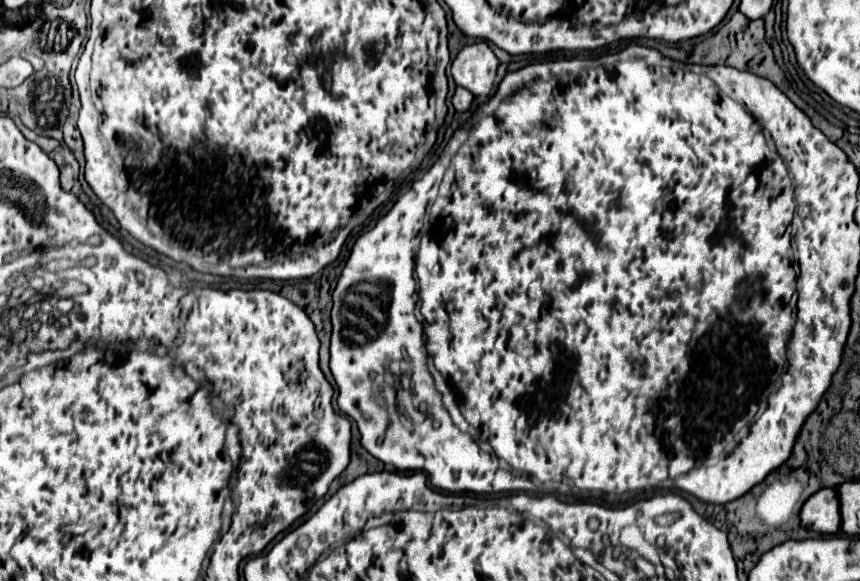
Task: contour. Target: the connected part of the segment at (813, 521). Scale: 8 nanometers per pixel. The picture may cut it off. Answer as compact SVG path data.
M820 489L802 507L802 525L818 533L834 535L840 531L840 499L836 489Z

